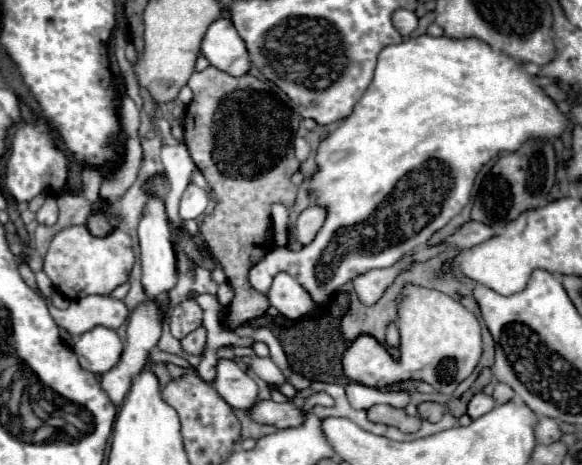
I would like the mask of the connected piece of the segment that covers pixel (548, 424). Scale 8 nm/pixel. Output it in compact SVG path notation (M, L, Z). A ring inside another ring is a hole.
M541 417L535 425L535 437L537 437L537 443L539 445L551 445L555 441L561 439L561 431L559 431L559 425L555 419L549 419L549 417Z

